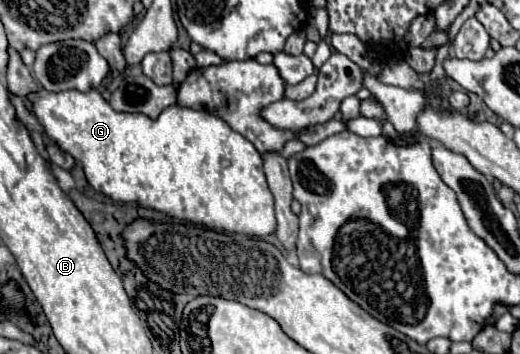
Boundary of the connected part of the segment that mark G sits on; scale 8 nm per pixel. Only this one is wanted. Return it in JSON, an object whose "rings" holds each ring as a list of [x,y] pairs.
{"rings":[[[38,87],[38,91],[26,95],[26,101],[32,103],[32,113],[44,127],[46,135],[80,161],[88,183],[110,199],[138,201],[140,205],[162,211],[170,217],[202,223],[210,229],[244,233],[248,237],[264,237],[276,231],[274,197],[266,185],[262,157],[256,147],[244,135],[232,131],[224,119],[180,105],[166,107],[158,119],[150,119],[142,113],[122,113],[114,111],[98,89],[88,93],[52,93]]]}

